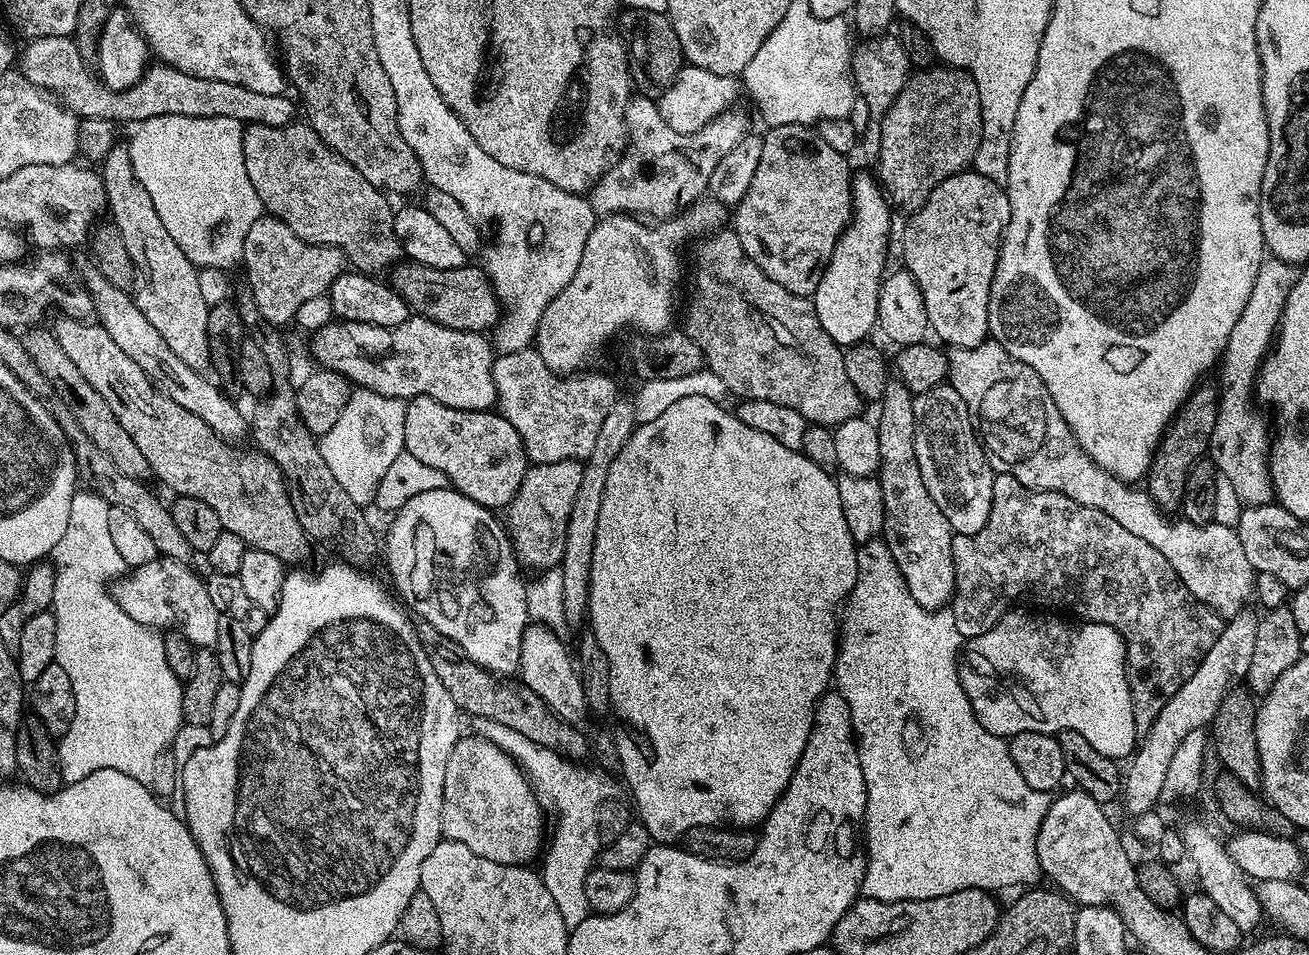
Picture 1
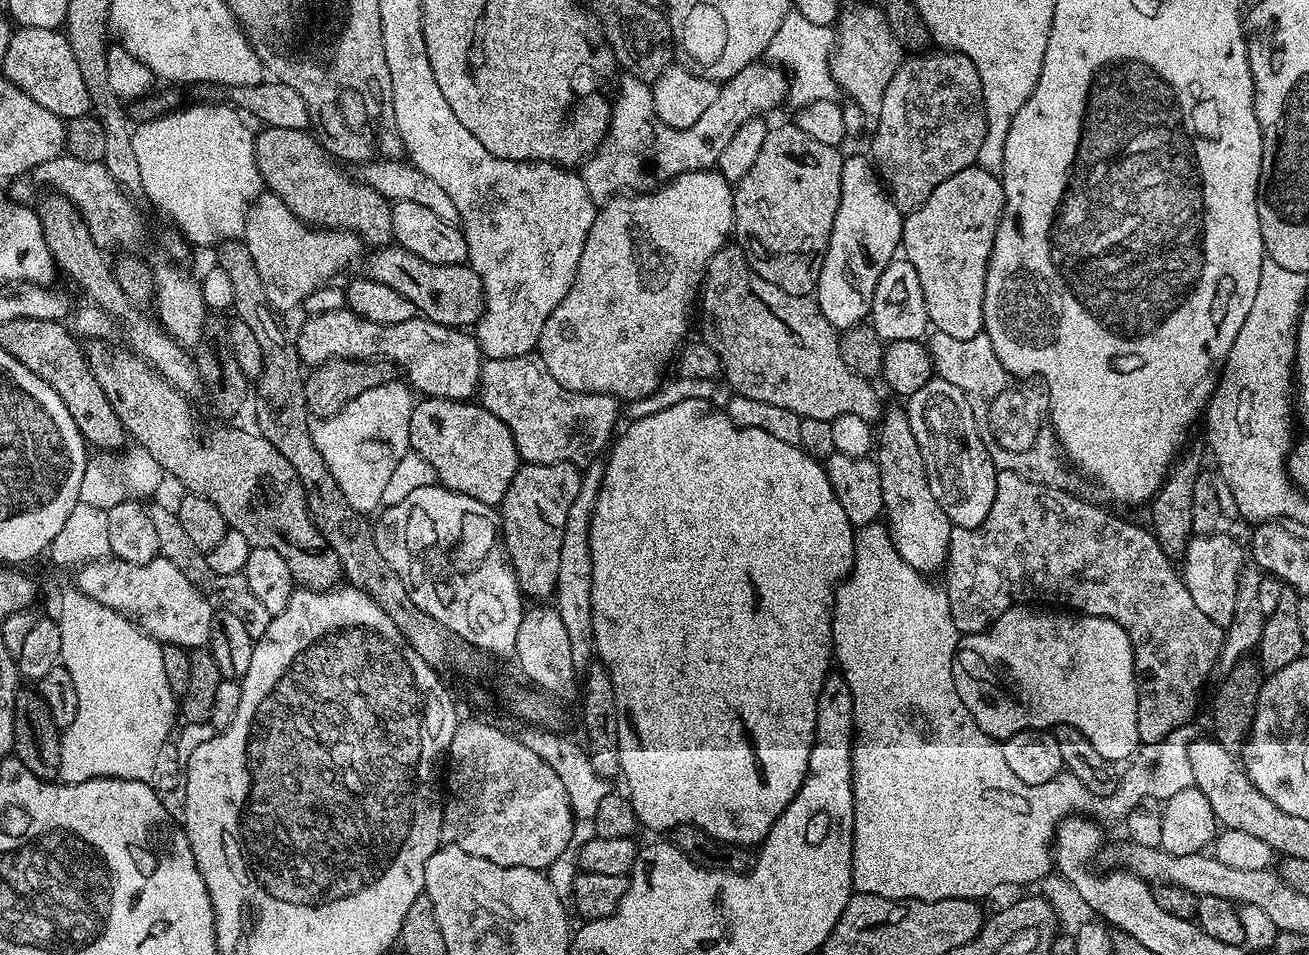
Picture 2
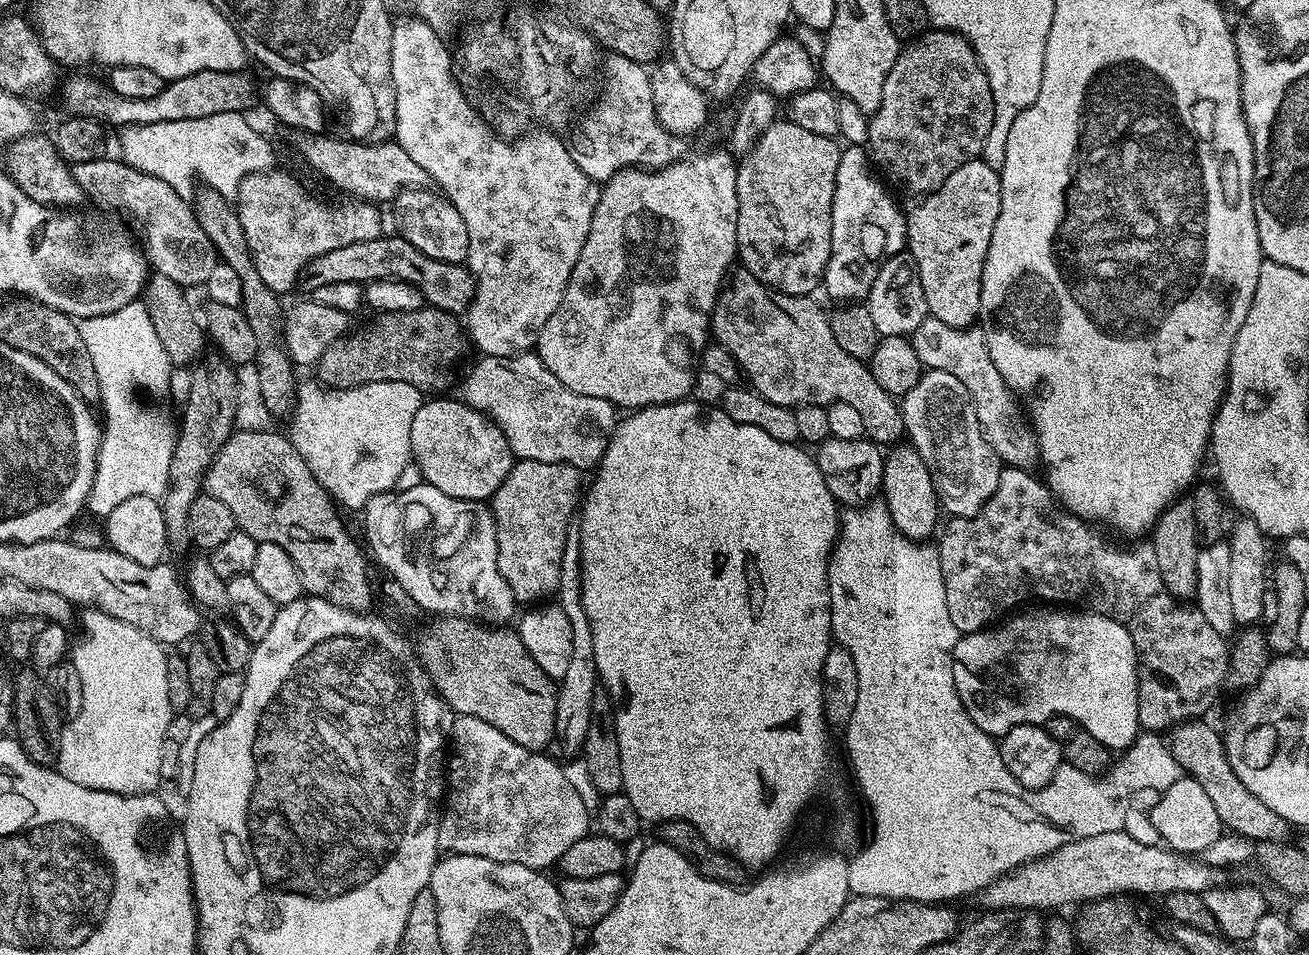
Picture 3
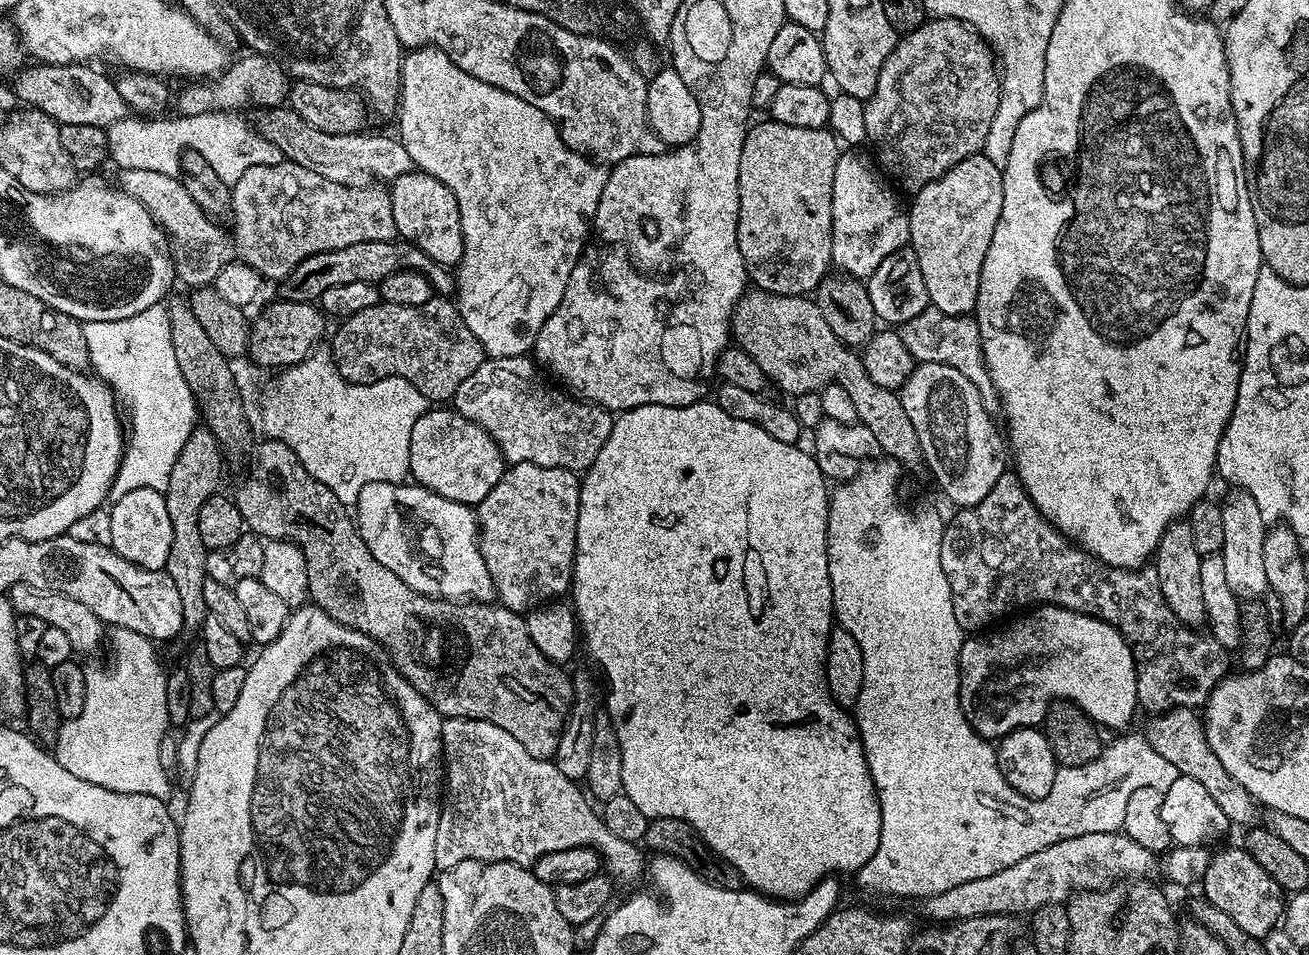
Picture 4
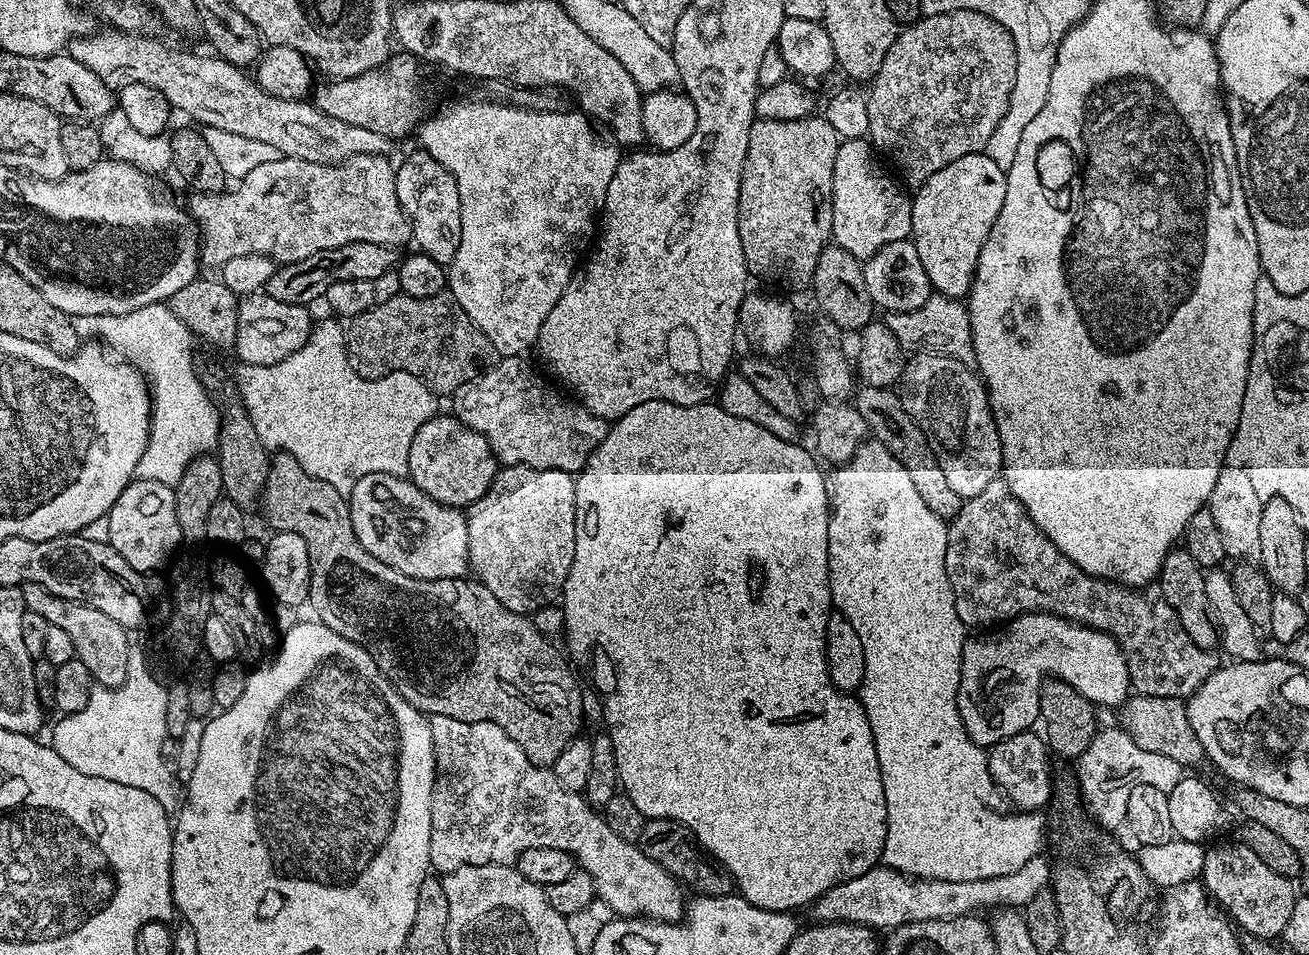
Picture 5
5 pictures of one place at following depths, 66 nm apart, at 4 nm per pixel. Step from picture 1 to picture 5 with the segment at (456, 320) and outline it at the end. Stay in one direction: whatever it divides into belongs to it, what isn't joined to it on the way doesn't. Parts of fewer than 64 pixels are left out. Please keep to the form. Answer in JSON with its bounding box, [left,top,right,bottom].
[266,242,398,306]

